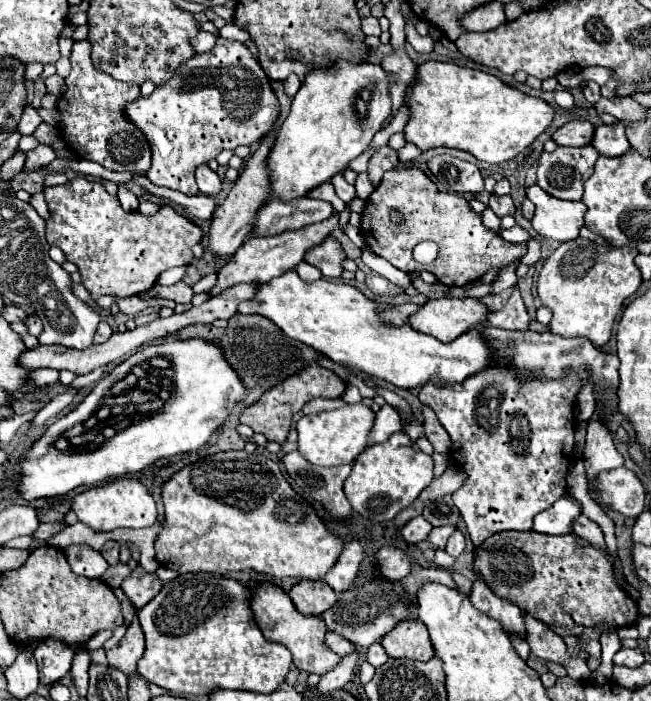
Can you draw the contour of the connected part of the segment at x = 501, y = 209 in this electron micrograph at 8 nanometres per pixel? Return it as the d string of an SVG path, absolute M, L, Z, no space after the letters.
M491 194L487 206L489 206L499 218L503 218L503 216L515 216L515 204L513 204L511 196L495 196L495 194Z

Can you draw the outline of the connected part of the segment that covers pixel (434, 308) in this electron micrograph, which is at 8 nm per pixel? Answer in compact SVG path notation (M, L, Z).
M441 298L425 302L417 314L409 316L409 324L441 342L451 342L469 328L485 324L489 314L491 310L477 298Z

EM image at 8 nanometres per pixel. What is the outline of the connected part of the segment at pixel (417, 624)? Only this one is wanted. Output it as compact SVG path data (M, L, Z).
M421 620L399 622L391 632L383 636L381 644L389 658L413 658L425 662L435 654L429 632Z

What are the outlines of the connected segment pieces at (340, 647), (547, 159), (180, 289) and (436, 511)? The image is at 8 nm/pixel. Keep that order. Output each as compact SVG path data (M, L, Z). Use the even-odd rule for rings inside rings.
M327 632L327 636L325 636L325 644L327 644L337 656L347 656L349 652L355 650L355 644L351 644L349 640L345 640L345 638L341 638L341 636L333 634L333 632Z
M557 146L555 152L543 152L537 168L537 184L551 196L559 200L581 200L583 182L593 174L593 166L599 158L599 152L593 146L583 148L563 148Z
M177 282L171 286L156 284L153 289L156 297L175 300L176 303L187 304L193 298L193 290L185 282Z
M451 494L441 496L433 500L431 504L427 504L423 510L423 518L431 522L433 526L445 526L445 524L459 526L461 524L461 512L457 512L457 506L453 504Z

